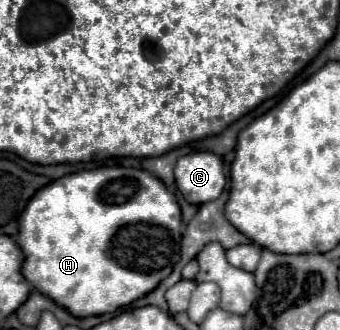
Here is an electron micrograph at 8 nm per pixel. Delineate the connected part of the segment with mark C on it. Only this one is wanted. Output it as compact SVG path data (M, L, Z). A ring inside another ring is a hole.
M209 151L185 155L175 165L175 181L189 203L201 205L213 201L225 187L223 163Z

